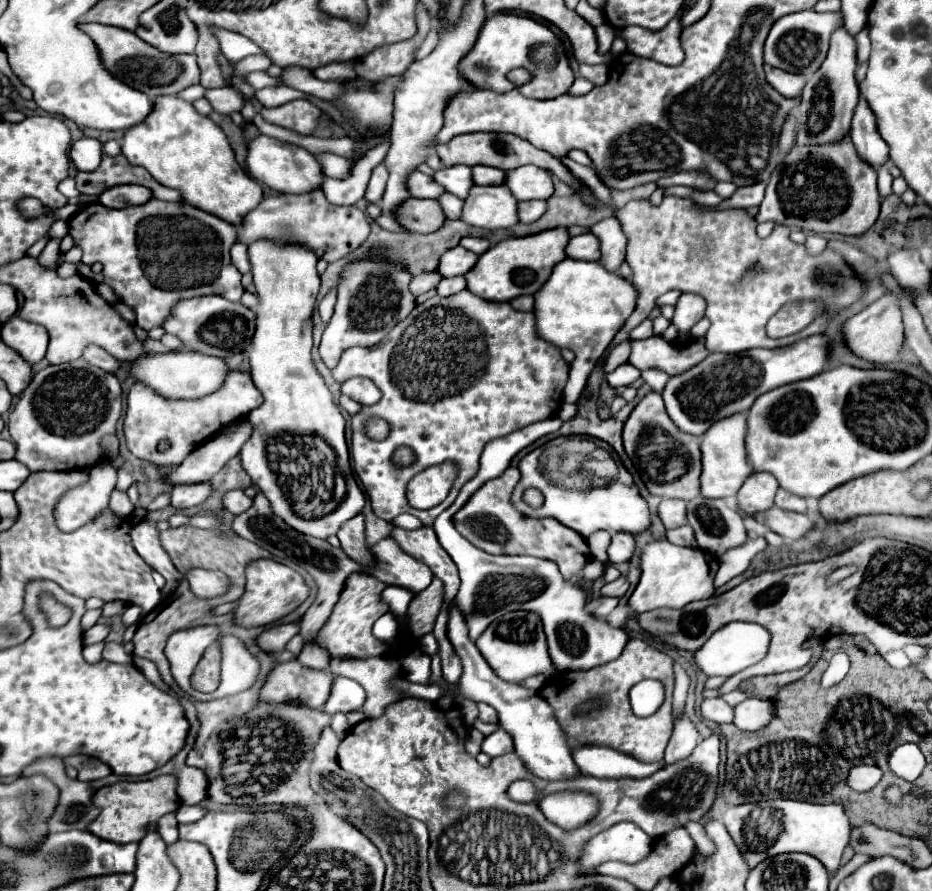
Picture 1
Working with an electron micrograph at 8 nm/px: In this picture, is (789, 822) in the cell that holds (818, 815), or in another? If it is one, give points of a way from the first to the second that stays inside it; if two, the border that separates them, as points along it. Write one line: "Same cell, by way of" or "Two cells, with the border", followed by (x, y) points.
Same cell, by way of (802, 817)

